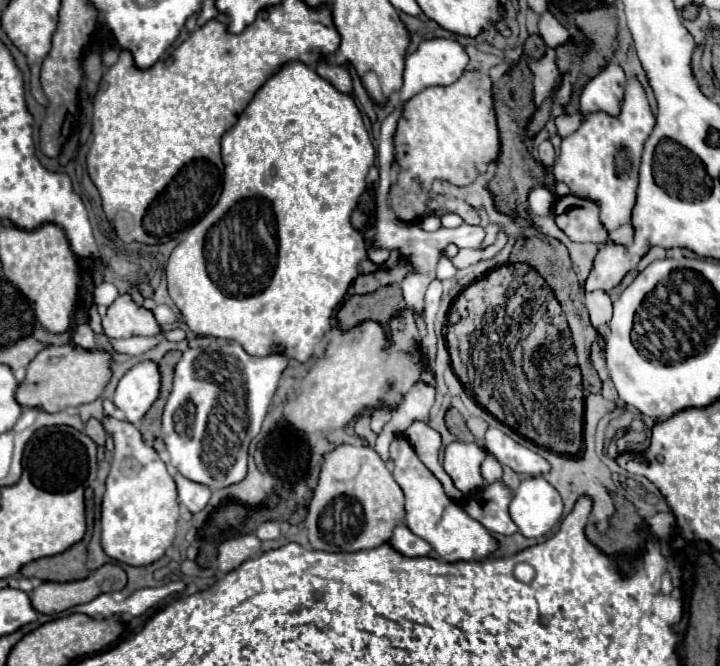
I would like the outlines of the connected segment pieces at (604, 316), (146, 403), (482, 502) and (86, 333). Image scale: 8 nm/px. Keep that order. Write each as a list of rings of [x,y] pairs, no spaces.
[[[596,290],[586,293],[584,296],[584,305],[589,309],[591,315],[591,323],[593,327],[599,331],[603,325],[607,325],[611,321],[611,311],[613,311],[613,303],[611,297],[603,290]]]
[[[141,361],[133,365],[119,381],[113,403],[125,411],[129,423],[139,421],[159,397],[161,377],[155,361]]]
[[[499,481],[483,487],[479,493],[465,499],[463,509],[473,519],[477,519],[487,531],[513,535],[517,531],[517,525],[509,517],[509,501],[511,501],[511,491]]]
[[[87,323],[83,325],[77,325],[75,333],[73,333],[73,343],[77,343],[79,347],[87,349],[87,351],[93,351],[97,349],[97,343],[95,343],[95,333],[91,331],[91,327]]]

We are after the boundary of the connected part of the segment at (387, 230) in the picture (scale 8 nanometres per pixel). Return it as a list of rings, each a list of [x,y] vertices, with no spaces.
[[[393,113],[387,117],[381,123],[381,139],[379,139],[379,147],[377,147],[377,153],[379,153],[379,173],[381,173],[381,181],[379,181],[379,187],[375,189],[375,199],[377,199],[377,215],[375,215],[375,235],[371,239],[365,241],[367,247],[373,247],[373,249],[397,249],[401,251],[403,257],[407,257],[411,261],[413,266],[412,272],[401,282],[400,287],[403,293],[403,297],[406,306],[413,313],[415,317],[415,325],[419,329],[419,333],[423,333],[423,337],[427,335],[427,323],[425,323],[425,317],[423,317],[423,311],[425,311],[425,291],[427,291],[427,285],[435,279],[435,269],[437,269],[437,263],[439,259],[443,257],[443,251],[449,243],[455,243],[459,249],[465,249],[465,247],[479,247],[483,237],[485,237],[485,231],[483,227],[477,227],[477,225],[461,225],[461,227],[455,227],[455,229],[445,229],[441,227],[439,231],[435,233],[429,233],[429,231],[423,231],[419,225],[407,225],[407,223],[401,223],[393,211],[389,209],[387,205],[387,193],[389,193],[389,185],[391,185],[391,163],[393,163],[393,137],[395,136],[397,121],[399,117],[393,115]]]

